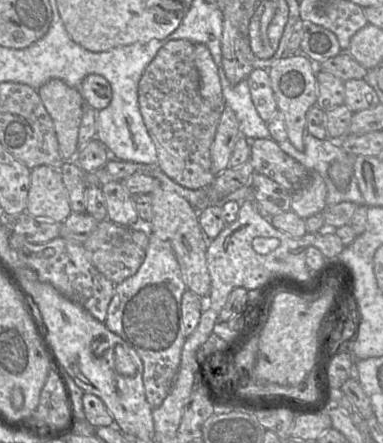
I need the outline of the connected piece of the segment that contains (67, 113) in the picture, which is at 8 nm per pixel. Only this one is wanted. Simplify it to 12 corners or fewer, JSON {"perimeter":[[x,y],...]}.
{"perimeter":[[59,79],[37,92],[62,160],[78,152],[83,96]]}

